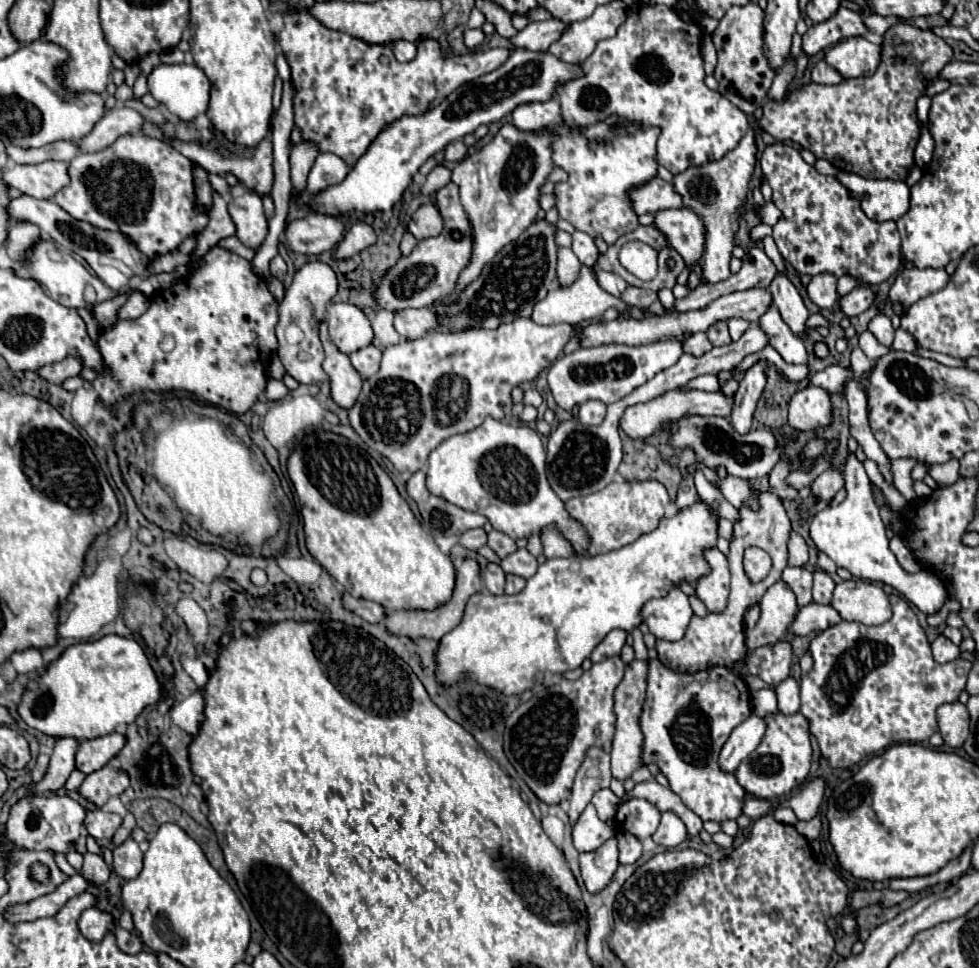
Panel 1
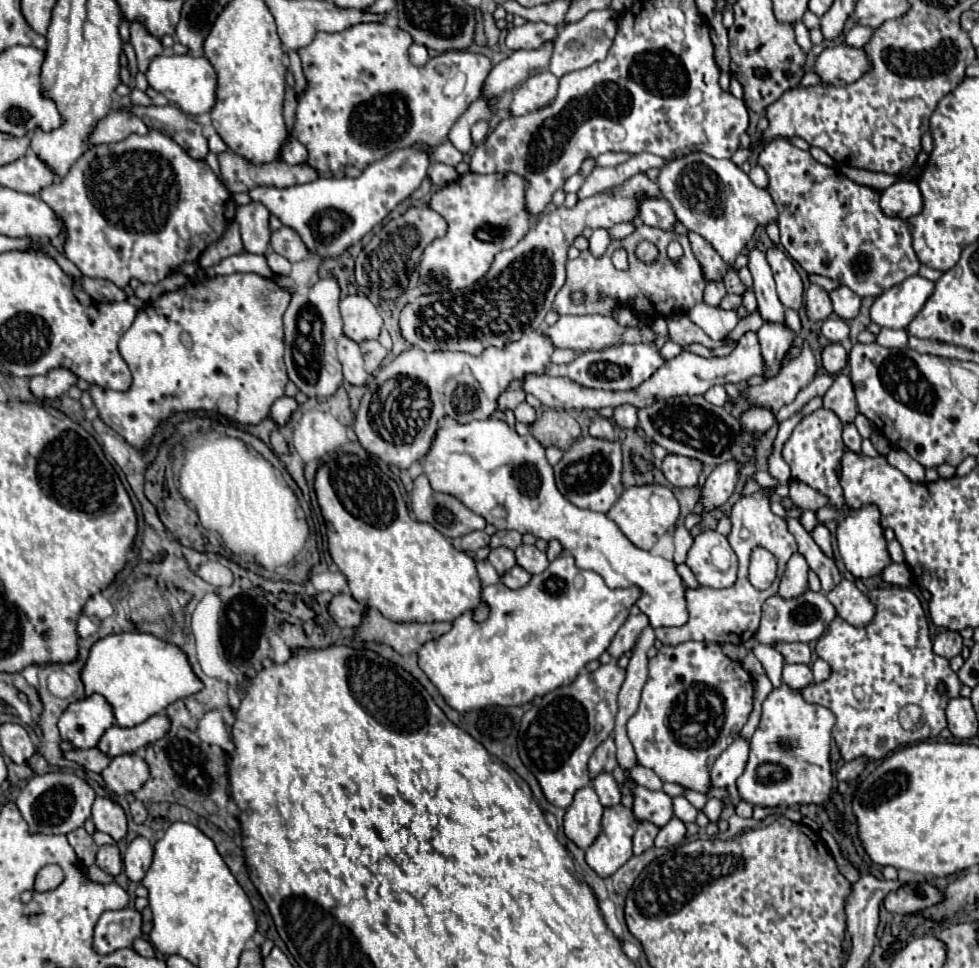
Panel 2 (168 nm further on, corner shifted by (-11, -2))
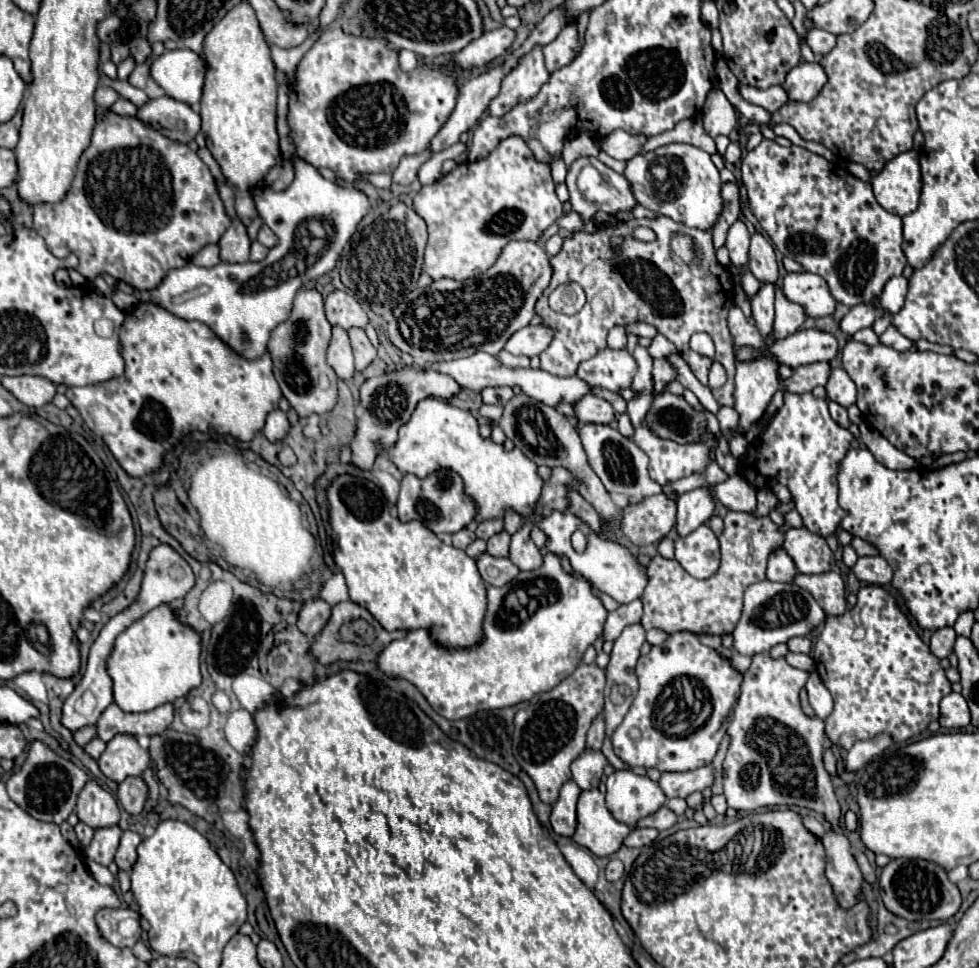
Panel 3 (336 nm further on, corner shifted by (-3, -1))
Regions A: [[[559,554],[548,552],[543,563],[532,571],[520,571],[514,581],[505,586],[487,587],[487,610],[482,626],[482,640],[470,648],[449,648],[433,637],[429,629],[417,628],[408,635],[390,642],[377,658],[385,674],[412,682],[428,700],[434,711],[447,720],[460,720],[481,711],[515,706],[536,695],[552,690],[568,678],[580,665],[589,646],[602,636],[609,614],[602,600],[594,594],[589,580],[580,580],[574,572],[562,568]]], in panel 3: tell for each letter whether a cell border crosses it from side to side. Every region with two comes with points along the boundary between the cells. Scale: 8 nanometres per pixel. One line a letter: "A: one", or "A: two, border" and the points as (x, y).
A: one

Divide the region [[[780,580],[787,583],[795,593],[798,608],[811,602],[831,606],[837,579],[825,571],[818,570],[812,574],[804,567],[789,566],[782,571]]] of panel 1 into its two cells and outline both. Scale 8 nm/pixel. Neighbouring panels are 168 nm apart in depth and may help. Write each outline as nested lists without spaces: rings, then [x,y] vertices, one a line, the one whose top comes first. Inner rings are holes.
[[[787,567],[782,571],[780,580],[787,583],[795,593],[798,608],[813,602],[813,575],[804,567]]]
[[[815,571],[813,575],[812,597],[813,602],[819,605],[829,605],[832,602],[832,593],[836,586],[837,579],[825,571]]]

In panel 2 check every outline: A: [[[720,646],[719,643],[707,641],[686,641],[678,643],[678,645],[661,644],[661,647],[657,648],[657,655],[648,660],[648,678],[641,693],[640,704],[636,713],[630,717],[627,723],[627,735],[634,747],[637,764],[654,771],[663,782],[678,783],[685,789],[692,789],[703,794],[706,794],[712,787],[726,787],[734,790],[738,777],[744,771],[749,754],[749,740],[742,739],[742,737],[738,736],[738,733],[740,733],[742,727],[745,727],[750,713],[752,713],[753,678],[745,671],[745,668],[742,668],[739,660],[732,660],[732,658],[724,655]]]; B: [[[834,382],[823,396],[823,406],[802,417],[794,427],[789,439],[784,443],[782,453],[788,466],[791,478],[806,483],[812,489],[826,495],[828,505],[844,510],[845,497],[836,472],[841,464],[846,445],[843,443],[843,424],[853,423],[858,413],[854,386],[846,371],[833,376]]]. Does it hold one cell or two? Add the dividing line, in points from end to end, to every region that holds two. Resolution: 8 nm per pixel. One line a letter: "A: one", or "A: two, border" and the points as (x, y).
A: two, border (737, 735), (711, 765), (709, 769), (709, 785), (711, 787)
B: two, border (823, 405), (825, 408), (829, 408), (843, 423)

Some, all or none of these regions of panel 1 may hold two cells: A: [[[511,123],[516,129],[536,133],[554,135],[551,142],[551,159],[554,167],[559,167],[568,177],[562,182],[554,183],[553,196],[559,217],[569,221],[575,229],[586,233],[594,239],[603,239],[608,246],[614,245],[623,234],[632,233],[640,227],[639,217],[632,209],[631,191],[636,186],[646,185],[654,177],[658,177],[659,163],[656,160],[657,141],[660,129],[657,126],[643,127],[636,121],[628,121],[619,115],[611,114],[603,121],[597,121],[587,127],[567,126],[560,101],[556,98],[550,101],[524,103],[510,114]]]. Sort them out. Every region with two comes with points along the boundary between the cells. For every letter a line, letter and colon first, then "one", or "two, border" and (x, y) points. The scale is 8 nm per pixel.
A: one

